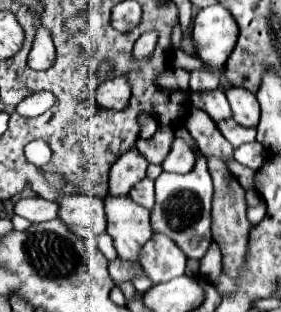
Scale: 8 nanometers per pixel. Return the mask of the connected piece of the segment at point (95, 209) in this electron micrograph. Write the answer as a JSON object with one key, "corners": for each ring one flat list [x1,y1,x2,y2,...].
{"corners":[[61,194,57,198,61,222,79,238,95,238,105,232,107,218,103,200,85,194]]}

